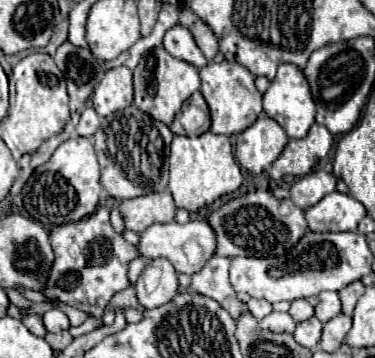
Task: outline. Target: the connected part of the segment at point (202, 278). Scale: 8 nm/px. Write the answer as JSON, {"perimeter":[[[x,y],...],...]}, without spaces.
{"perimeter":[[[213,256],[197,274],[193,274],[191,290],[217,300],[233,318],[245,312],[245,304],[235,298],[235,290],[229,284],[229,258]]]}

